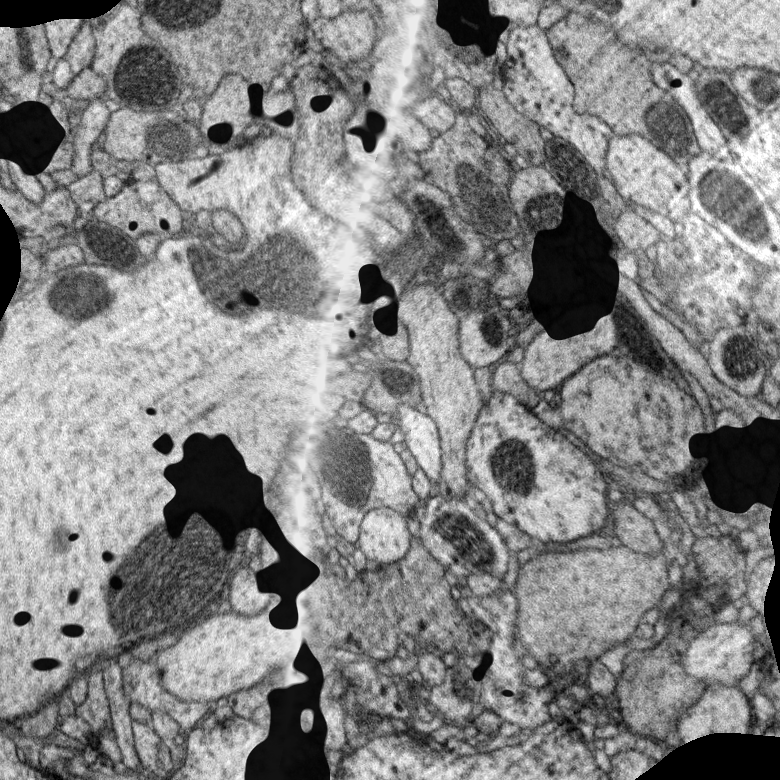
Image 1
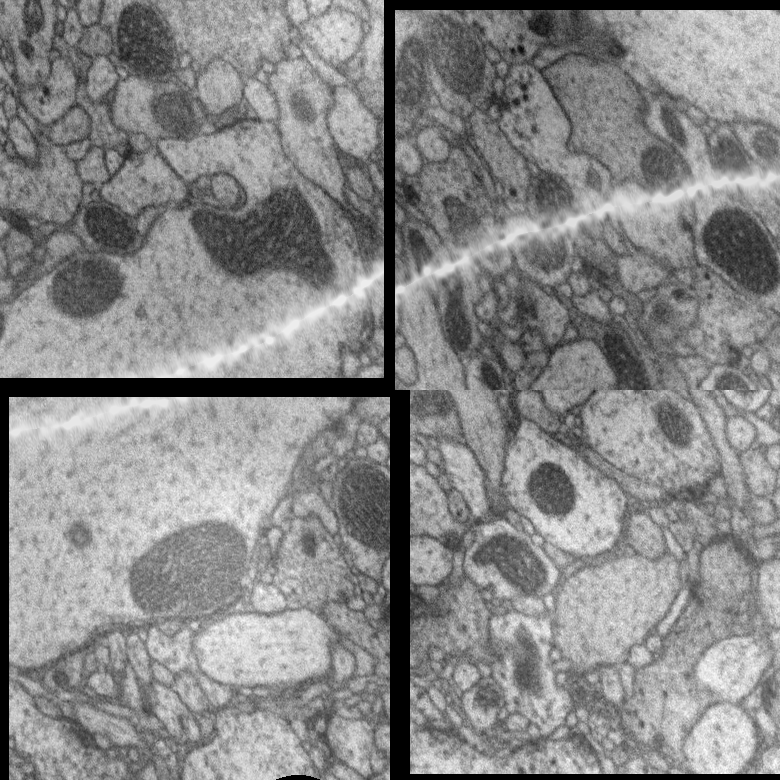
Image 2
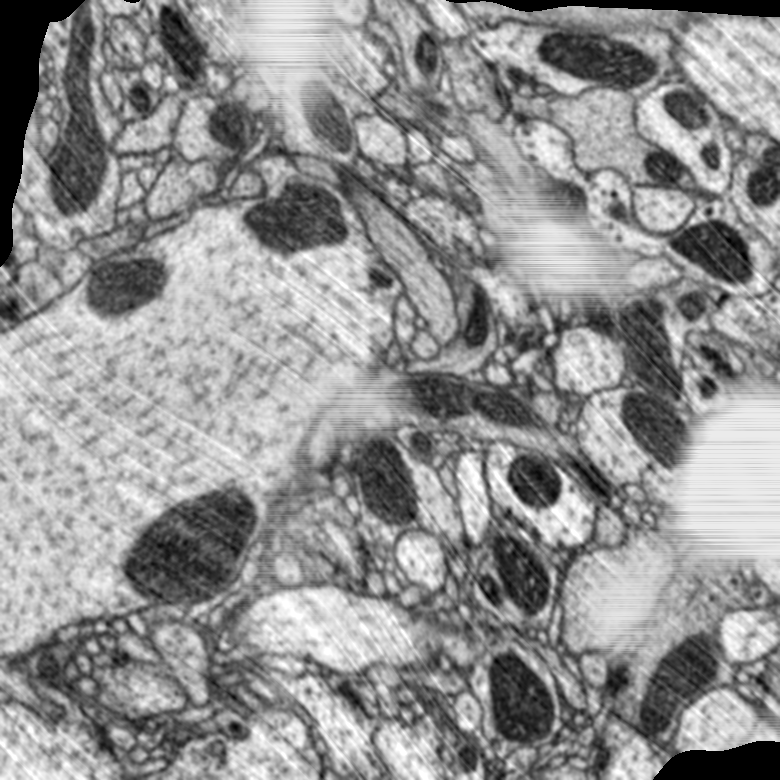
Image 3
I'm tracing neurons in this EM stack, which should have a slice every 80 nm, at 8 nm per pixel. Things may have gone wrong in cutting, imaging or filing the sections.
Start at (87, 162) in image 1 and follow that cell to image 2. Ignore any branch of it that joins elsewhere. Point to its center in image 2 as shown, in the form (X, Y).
(102, 77)

